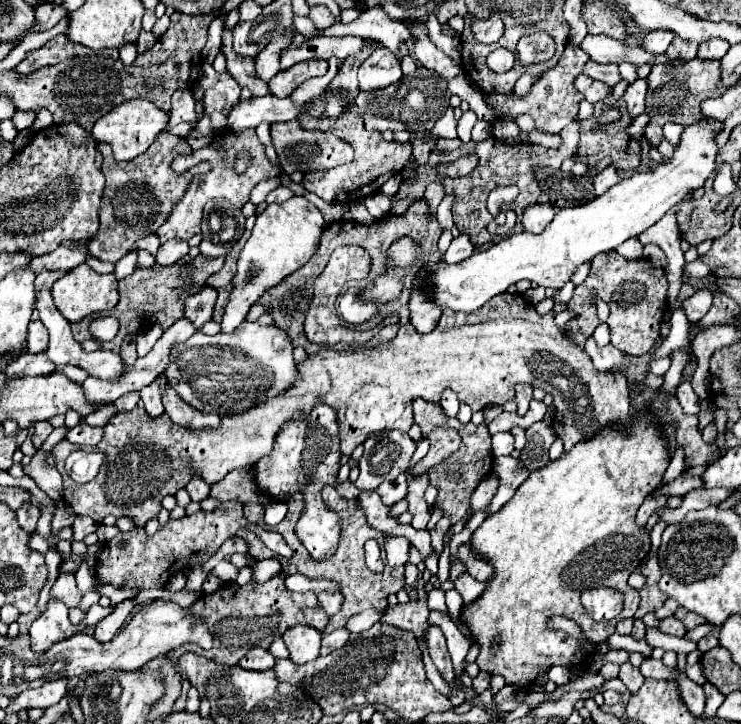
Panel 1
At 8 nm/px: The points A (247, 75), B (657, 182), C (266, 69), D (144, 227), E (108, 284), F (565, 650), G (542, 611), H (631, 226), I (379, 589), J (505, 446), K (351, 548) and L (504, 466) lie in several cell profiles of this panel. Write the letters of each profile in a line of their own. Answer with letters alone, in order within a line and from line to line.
A
B H
C
D
E
F G
I K
J
L

